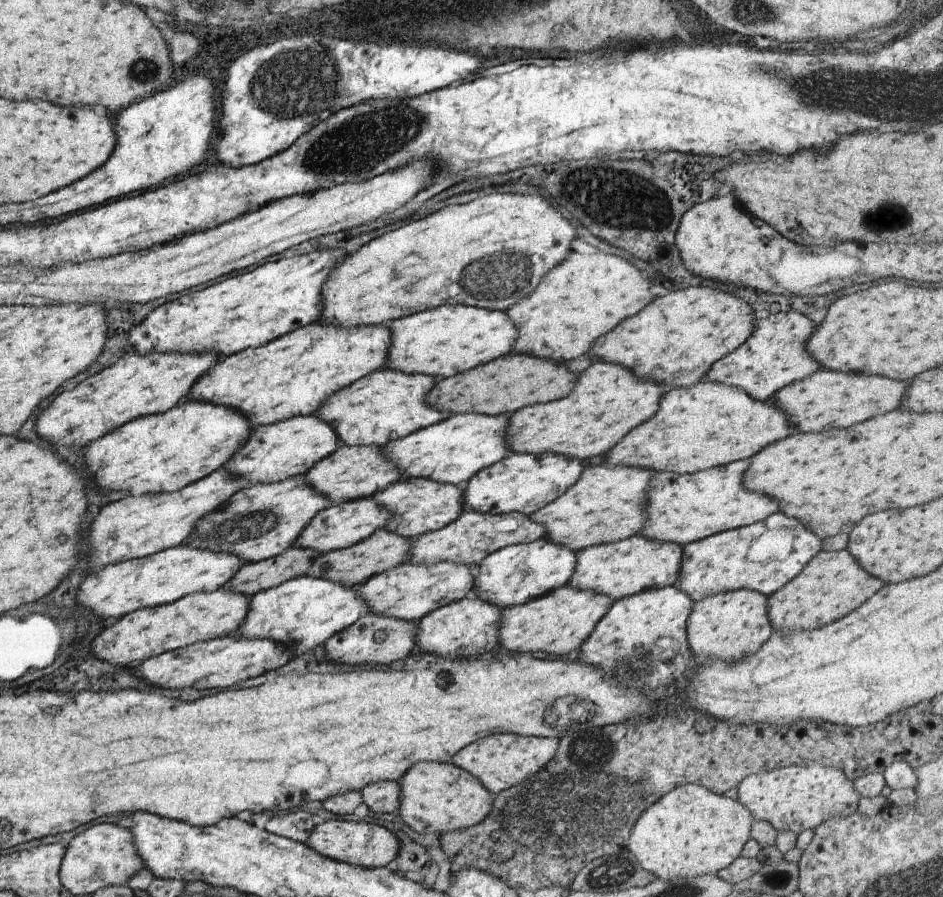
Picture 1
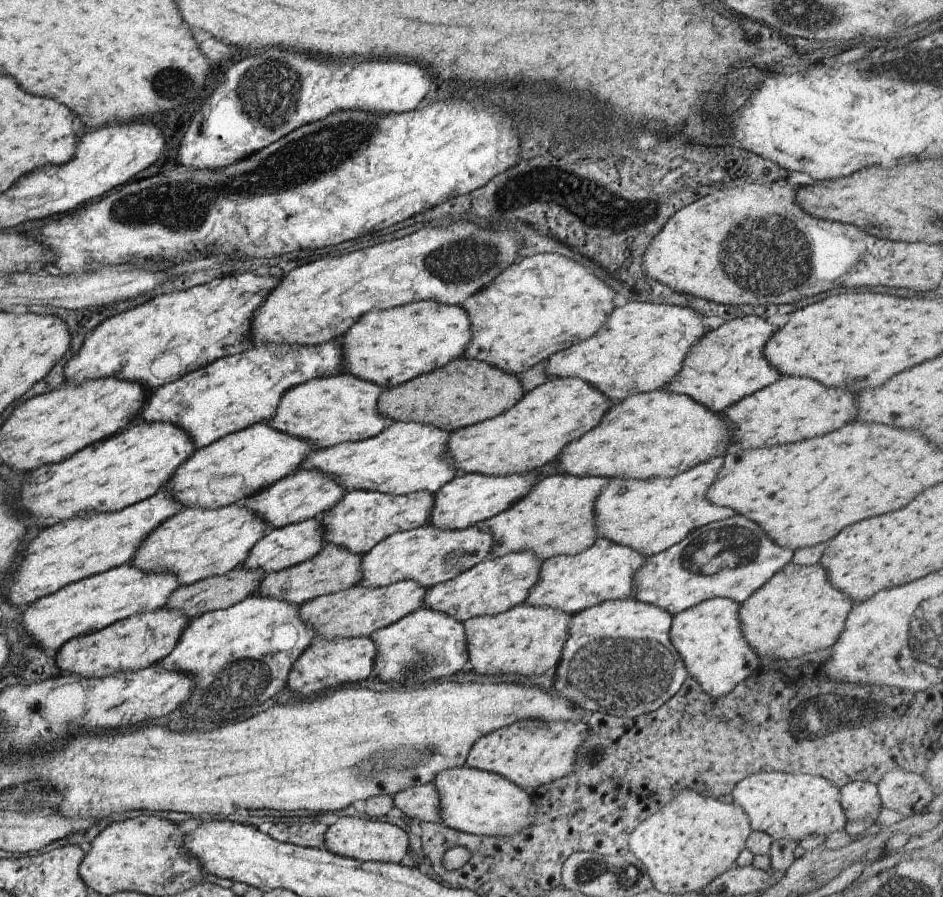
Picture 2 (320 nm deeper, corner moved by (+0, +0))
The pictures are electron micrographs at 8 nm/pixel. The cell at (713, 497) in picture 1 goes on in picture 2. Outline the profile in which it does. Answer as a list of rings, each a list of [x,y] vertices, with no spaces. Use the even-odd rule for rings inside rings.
[[[723,456],[711,457],[672,477],[653,477],[643,480],[613,478],[613,480],[608,480],[592,504],[597,538],[607,539],[622,547],[630,548],[641,556],[650,557],[681,542],[686,534],[696,528],[735,515],[736,512],[730,508],[715,506],[705,498],[705,491],[710,483],[715,480],[722,462]]]

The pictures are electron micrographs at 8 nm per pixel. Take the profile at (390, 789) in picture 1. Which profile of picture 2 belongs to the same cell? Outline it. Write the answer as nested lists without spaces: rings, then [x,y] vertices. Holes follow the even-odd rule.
[[[433,783],[397,791],[392,796],[392,803],[397,810],[402,812],[404,819],[415,818],[415,820],[430,823],[441,821],[438,790]]]

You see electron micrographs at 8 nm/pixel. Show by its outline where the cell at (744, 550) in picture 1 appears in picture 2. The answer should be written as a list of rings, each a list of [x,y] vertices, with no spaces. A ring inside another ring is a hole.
[[[731,515],[729,518],[696,528],[686,534],[681,542],[671,545],[667,550],[645,557],[641,566],[634,570],[631,596],[639,602],[662,608],[670,615],[713,597],[725,597],[741,604],[756,588],[789,563],[791,555],[789,550],[773,544],[758,524],[744,516]]]

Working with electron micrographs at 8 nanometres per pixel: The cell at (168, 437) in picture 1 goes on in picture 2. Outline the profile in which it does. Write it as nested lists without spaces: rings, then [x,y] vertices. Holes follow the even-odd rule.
[[[131,424],[112,437],[85,446],[63,461],[33,470],[33,474],[23,480],[19,502],[25,510],[31,510],[29,514],[39,524],[45,522],[41,527],[48,525],[49,518],[68,521],[79,515],[120,511],[152,497],[193,450],[187,433],[178,426]]]

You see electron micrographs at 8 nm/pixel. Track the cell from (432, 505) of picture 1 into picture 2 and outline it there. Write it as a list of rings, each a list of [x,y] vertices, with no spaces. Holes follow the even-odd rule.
[[[346,491],[338,501],[319,515],[322,540],[345,548],[350,553],[364,555],[381,539],[397,531],[408,531],[426,524],[434,495],[415,491],[406,495],[390,495],[377,491]]]

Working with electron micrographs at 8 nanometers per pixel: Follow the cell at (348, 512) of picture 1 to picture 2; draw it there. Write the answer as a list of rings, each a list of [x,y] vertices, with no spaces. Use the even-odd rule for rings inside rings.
[[[319,516],[293,523],[278,529],[269,529],[247,552],[243,562],[238,566],[252,571],[262,571],[263,574],[283,570],[288,566],[297,565],[305,559],[311,558],[321,548],[322,527]]]

